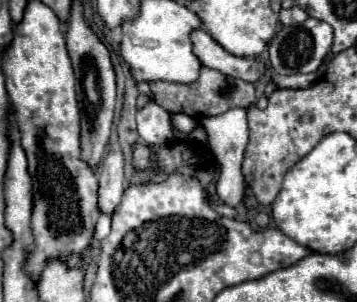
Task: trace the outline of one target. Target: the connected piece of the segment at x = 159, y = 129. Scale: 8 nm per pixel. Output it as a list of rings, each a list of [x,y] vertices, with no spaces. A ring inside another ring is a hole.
[[[150,101],[142,109],[138,109],[136,123],[138,123],[140,137],[152,147],[160,147],[160,143],[168,143],[174,139],[174,135],[170,131],[168,111],[164,111],[164,107],[160,107],[154,101]]]

